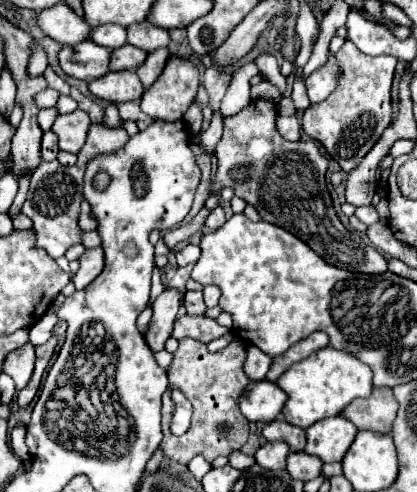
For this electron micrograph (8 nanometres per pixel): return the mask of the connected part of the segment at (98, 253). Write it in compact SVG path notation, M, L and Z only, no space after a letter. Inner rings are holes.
M100 246L98 248L90 248L80 258L82 258L82 276L78 276L78 278L74 276L72 278L76 290L86 288L102 272L102 268L104 268L104 250Z

